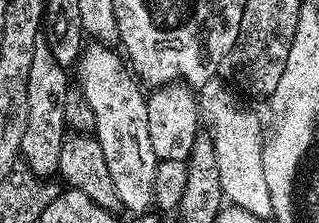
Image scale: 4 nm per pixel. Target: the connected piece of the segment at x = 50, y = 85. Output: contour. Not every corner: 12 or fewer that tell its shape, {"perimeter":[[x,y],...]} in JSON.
{"perimeter":[[39,35],[28,70],[21,160],[53,178],[68,135],[67,66]]}

